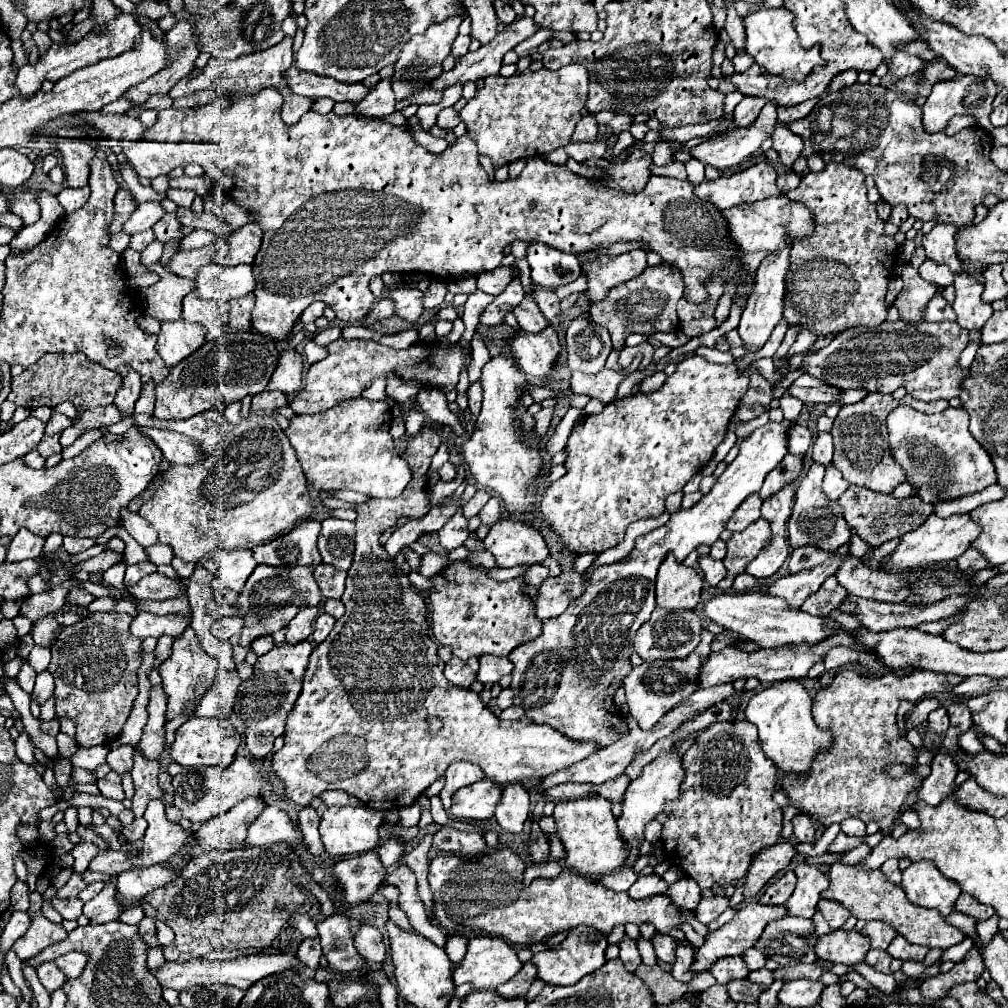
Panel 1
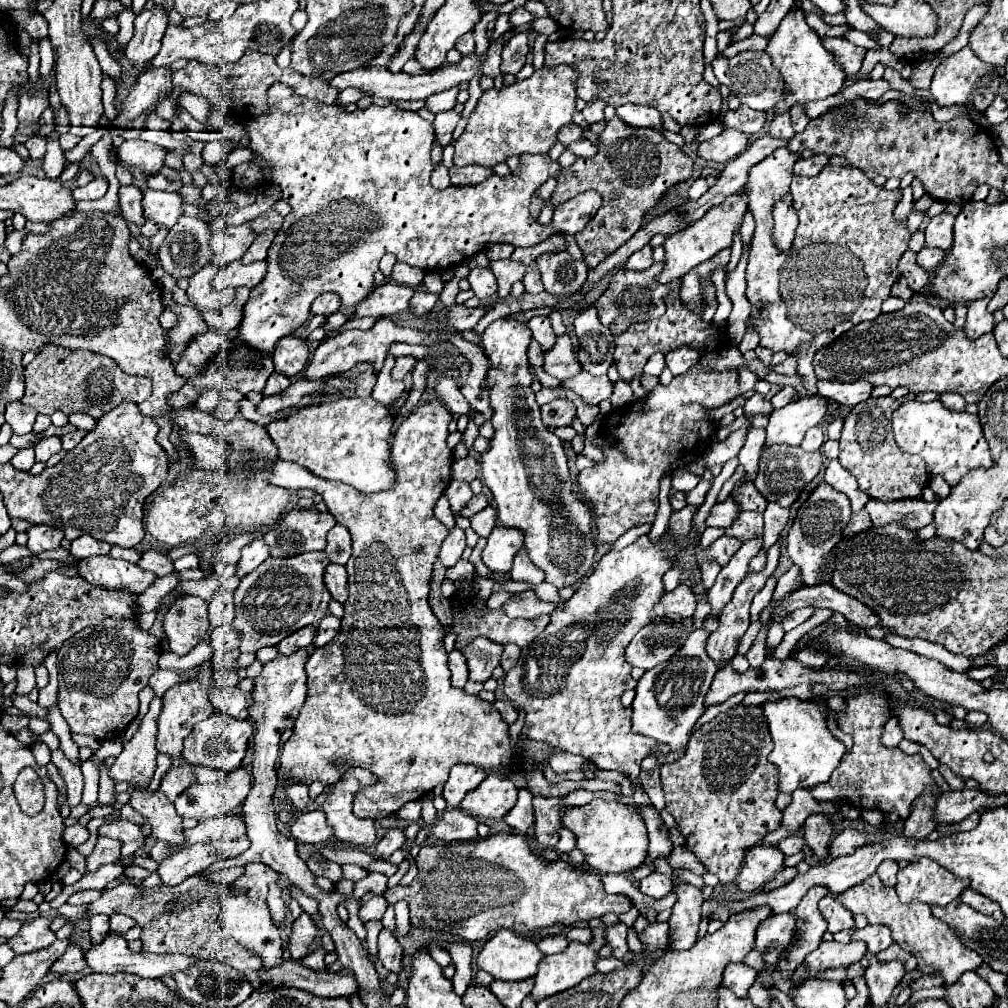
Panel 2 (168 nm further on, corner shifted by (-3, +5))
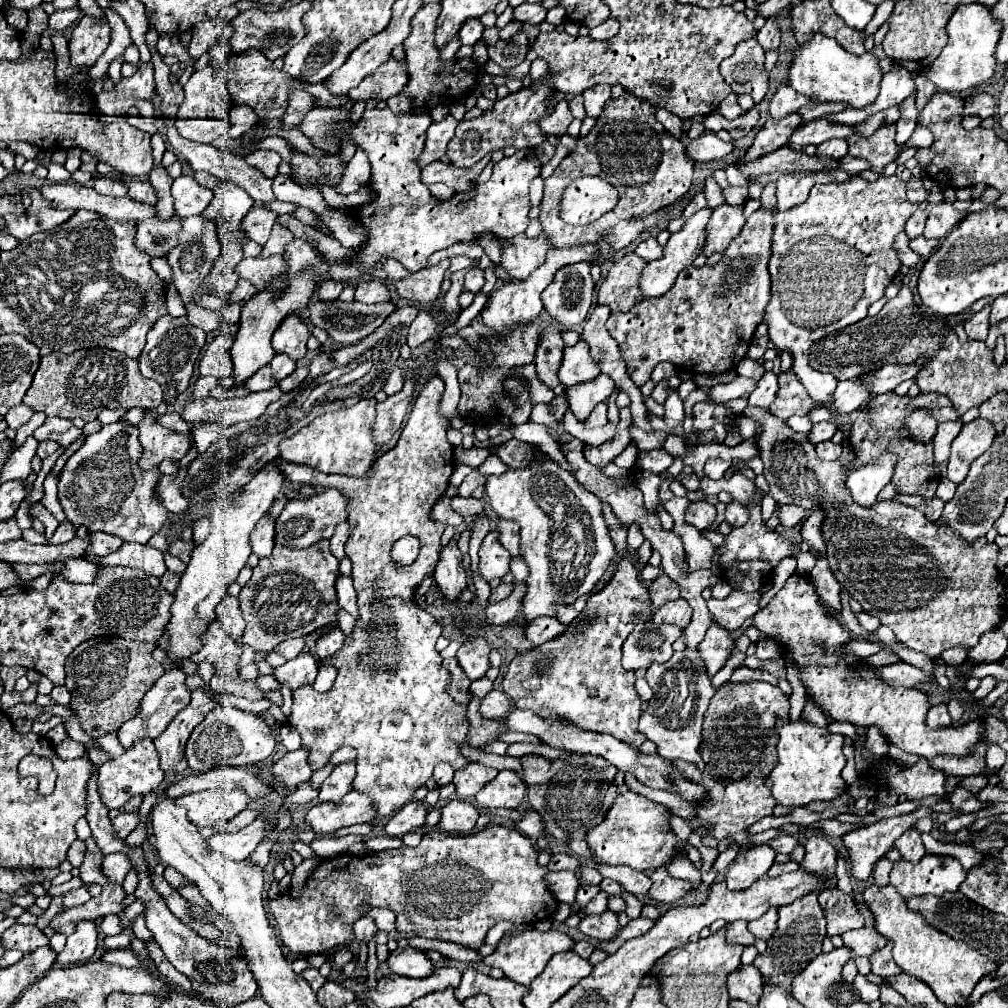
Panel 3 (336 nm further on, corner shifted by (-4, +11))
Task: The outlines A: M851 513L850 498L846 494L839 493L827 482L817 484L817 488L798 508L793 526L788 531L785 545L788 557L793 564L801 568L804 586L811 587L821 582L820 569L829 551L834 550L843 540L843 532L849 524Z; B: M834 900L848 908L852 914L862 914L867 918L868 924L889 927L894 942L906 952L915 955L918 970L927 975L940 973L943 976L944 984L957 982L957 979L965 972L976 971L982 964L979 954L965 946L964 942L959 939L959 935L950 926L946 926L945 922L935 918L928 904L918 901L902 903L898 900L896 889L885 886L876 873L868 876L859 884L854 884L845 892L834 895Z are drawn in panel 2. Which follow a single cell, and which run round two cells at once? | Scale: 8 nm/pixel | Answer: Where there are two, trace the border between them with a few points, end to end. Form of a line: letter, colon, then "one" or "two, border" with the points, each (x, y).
A: one
B: one

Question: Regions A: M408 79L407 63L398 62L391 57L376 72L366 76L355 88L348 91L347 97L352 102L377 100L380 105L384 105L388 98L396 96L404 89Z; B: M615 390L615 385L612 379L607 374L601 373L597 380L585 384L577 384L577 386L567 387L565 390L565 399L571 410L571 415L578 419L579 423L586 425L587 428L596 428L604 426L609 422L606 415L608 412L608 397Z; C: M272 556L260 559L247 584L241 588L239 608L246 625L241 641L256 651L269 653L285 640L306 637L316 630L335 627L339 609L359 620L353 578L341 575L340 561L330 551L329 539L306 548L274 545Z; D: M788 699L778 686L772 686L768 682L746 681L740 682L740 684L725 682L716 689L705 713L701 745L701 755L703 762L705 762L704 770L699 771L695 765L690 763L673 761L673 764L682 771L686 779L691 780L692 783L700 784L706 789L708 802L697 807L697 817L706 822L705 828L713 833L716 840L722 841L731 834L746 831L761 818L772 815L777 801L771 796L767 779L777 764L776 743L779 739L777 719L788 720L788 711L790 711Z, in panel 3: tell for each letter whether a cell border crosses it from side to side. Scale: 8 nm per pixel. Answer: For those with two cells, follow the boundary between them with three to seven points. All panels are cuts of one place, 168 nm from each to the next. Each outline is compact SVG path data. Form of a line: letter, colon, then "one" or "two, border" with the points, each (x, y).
A: one
B: two, border (606, 399), (603, 399), (589, 413), (585, 424)
C: two, border (341, 575), (337, 578), (334, 585), (336, 601), (340, 608)
D: one

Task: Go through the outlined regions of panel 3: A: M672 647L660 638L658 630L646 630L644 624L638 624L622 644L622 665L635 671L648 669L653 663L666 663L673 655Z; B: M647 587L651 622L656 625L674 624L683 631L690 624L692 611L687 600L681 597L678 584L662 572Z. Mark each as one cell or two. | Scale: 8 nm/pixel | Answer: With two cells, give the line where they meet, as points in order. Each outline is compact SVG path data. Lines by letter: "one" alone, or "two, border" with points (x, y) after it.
A: one
B: two, border (681, 597), (664, 603), (651, 614)

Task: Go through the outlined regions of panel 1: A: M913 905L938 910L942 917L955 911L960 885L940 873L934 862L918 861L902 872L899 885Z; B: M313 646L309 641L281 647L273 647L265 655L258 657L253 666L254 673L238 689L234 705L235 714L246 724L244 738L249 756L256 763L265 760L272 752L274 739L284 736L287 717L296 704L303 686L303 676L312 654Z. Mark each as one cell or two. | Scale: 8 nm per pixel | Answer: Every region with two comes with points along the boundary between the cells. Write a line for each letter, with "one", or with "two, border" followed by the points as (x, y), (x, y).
A: one
B: one

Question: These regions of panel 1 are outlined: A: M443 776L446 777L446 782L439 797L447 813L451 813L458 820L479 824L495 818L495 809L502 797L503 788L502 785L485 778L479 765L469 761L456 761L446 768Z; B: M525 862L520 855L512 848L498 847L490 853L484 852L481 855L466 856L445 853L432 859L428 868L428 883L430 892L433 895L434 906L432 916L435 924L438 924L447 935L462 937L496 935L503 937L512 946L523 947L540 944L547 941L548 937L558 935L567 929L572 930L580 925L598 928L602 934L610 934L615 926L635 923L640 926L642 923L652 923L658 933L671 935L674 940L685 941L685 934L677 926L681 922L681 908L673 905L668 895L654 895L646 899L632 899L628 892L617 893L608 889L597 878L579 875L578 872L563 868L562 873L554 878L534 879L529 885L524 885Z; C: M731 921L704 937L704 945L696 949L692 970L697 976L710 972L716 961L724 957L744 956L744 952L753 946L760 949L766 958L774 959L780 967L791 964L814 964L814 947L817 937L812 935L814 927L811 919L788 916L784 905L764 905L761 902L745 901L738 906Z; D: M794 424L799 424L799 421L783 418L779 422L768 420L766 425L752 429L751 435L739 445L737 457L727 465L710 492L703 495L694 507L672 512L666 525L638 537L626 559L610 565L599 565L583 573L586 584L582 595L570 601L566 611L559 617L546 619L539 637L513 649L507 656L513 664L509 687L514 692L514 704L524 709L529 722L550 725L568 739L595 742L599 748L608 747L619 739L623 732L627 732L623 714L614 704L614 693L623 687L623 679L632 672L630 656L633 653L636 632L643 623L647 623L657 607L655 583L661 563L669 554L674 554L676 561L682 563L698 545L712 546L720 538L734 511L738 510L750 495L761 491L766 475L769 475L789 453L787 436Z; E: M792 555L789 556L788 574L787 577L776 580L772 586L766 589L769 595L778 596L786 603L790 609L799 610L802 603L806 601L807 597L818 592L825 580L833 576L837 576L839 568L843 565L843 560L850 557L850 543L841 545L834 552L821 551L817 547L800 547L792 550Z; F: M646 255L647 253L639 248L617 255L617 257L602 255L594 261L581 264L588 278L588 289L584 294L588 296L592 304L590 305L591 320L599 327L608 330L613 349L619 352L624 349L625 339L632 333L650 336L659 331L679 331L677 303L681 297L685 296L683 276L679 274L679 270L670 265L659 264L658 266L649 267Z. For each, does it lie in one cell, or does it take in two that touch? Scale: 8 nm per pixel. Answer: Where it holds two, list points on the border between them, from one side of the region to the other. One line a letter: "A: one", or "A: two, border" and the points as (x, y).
A: two, border (484, 778), (462, 786), (451, 797), (450, 812)
B: one
C: two, border (787, 916), (772, 920), (763, 929), (754, 945)
D: one
E: two, border (831, 552), (826, 560), (816, 566), (805, 568), (789, 575)
F: two, border (648, 267), (640, 274), (612, 287), (602, 298), (591, 303)

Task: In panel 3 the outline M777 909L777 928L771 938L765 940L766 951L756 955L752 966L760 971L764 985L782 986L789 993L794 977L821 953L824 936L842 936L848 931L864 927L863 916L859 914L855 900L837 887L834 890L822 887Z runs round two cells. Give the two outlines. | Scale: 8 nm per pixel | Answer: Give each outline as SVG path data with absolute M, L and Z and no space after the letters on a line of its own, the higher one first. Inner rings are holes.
M820 888L818 903L827 922L827 936L842 936L864 927L863 916L859 914L855 900L839 888Z
M819 890L797 898L792 904L778 909L779 920L777 928L769 940L765 940L767 948L762 954L757 954L752 962L765 984L782 986L791 993L794 977L806 968L822 951L824 936L827 935L827 922L818 903Z

